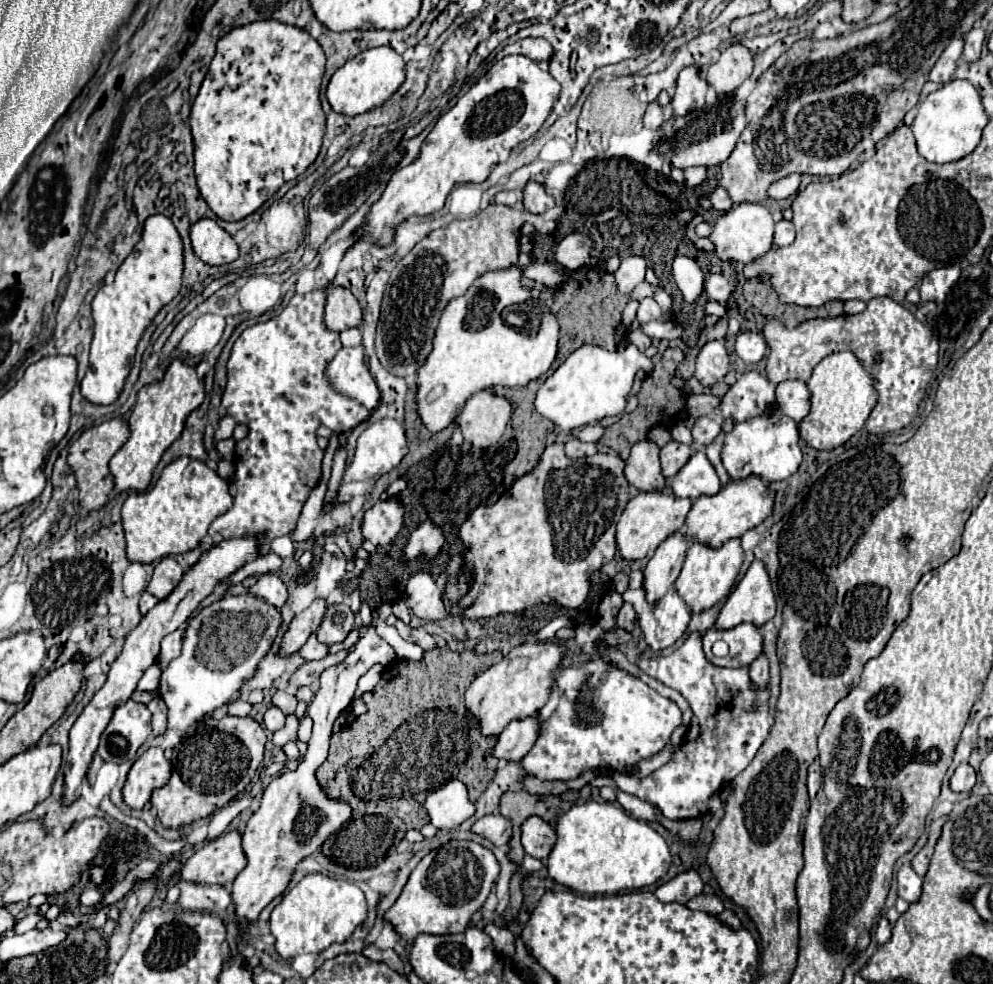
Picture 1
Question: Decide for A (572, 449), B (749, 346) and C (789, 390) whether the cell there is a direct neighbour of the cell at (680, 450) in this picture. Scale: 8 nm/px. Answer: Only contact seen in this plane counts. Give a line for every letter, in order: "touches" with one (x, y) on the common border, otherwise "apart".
A: apart
B: apart
C: apart

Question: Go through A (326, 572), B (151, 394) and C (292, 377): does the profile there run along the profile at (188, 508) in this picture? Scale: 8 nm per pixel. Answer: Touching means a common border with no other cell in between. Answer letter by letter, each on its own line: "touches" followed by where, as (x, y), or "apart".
A: apart
B: touches (139, 490)
C: touches (224, 511)

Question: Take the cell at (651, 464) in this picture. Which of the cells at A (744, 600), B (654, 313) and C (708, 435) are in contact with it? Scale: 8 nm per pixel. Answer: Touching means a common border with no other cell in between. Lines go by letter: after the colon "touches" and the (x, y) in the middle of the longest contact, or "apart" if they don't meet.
A: apart
B: apart
C: apart

